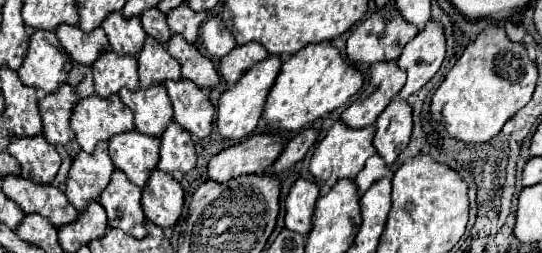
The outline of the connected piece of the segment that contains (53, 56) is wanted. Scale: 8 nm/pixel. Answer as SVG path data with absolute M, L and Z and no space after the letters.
M34 31L18 75L24 85L40 87L44 93L54 93L58 83L66 81L70 67L70 57L54 31Z

